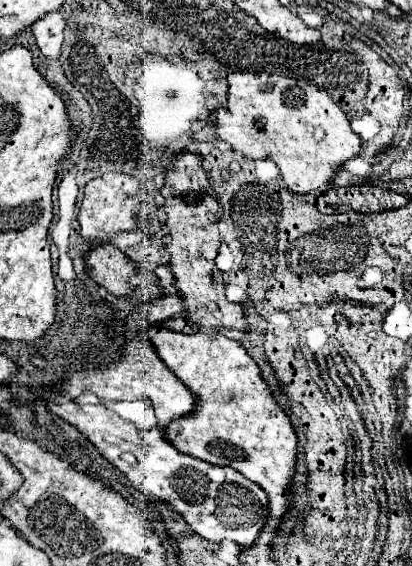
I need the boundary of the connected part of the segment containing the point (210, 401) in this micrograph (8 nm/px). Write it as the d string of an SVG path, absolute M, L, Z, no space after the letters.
M145 327L143 333L161 361L171 371L179 371L179 381L197 397L197 405L191 413L165 427L167 441L185 455L219 467L229 465L257 483L269 497L269 517L263 529L267 535L265 541L271 541L283 513L289 509L291 493L287 491L287 483L291 483L295 475L297 437L289 417L273 401L269 385L261 379L257 363L237 341L219 333L187 335L163 327Z

